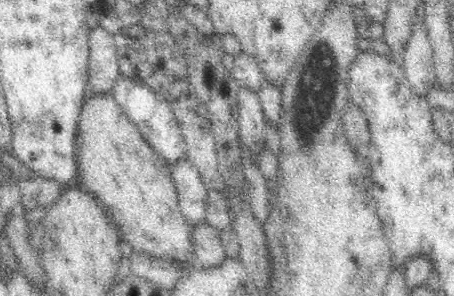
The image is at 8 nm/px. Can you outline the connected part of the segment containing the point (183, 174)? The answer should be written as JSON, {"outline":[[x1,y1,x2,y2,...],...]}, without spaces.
{"outline":[[185,156,169,166,183,218,192,226,201,223,205,220,208,194,197,168]]}

